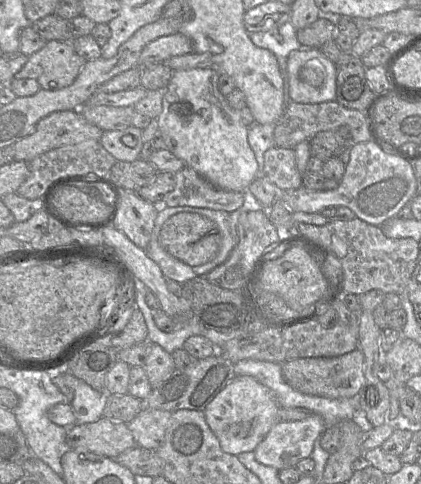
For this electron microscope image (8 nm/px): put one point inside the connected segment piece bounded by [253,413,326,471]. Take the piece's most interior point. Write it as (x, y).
(287, 442)

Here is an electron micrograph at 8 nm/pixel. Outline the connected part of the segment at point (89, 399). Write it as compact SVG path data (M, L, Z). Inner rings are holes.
M76 379L74 397L70 402L75 415L75 424L92 423L103 416L104 397L82 380Z

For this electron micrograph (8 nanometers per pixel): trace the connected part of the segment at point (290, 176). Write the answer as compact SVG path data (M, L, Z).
M272 147L264 154L262 176L279 190L294 191L302 186L293 149Z

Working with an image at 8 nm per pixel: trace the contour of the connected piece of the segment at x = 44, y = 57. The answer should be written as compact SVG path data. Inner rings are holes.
M48 41L42 49L29 56L28 61L14 78L35 79L41 89L60 90L74 82L85 63L86 60L75 52L70 42Z

